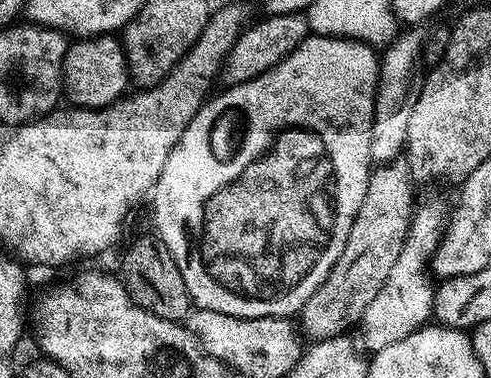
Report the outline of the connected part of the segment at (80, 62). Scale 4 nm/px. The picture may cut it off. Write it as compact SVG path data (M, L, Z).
M99 35L78 39L67 48L66 58L62 64L62 84L65 96L71 97L75 106L83 109L103 109L106 105L111 105L119 97L127 92L128 74L126 71L126 52L122 49L121 40L114 35Z

